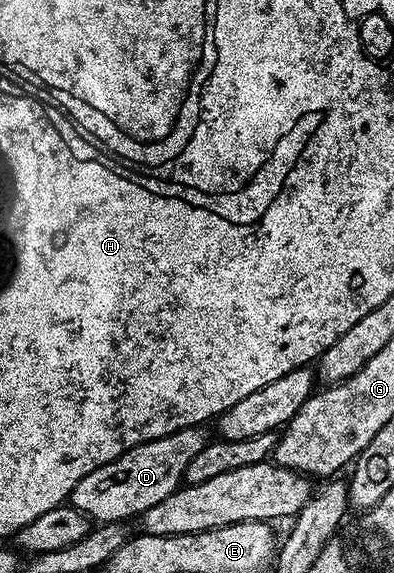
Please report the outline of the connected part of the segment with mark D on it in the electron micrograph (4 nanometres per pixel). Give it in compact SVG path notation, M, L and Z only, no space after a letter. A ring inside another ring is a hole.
M204 426L184 427L170 435L159 437L155 441L147 441L143 445L132 447L131 450L125 451L119 458L111 460L107 465L97 467L91 473L87 473L87 477L83 477L79 485L75 485L75 489L68 497L68 502L98 524L136 520L144 511L151 509L151 505L159 505L163 497L171 497L171 493L182 486L188 462L191 461L191 457L195 457L195 453L199 453L199 449L203 449L206 445L205 430Z

